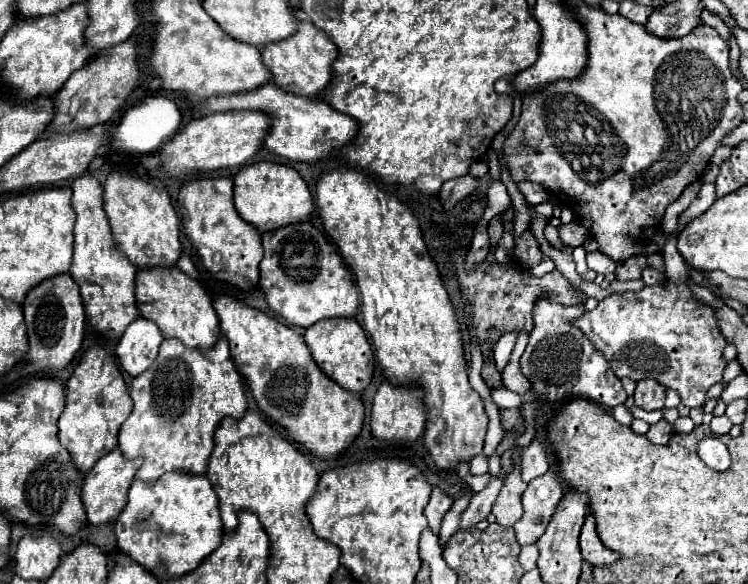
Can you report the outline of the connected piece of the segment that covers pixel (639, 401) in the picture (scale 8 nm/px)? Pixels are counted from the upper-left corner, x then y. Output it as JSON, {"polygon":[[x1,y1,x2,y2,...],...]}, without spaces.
{"polygon":[[643,379,637,383,635,387,635,405,645,409,645,411,653,411,653,409,663,409,663,401,665,401,665,387,661,387,657,381,653,379]]}

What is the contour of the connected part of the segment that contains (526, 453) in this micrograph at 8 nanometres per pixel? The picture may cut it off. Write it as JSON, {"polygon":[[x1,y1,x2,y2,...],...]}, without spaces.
{"polygon":[[533,439,531,445,523,447,521,451,523,451,521,479,525,483,529,483,535,477,541,477,549,469,549,463,547,463,547,457,545,457,545,449,543,449,543,445,537,439]]}

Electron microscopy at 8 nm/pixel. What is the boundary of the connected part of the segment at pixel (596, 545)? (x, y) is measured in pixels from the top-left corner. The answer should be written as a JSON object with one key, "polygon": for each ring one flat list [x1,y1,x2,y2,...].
{"polygon":[[587,515,585,519,585,525,581,529,581,537,579,537,579,547,581,547,581,555,587,563,591,565,611,565,619,559,617,553,613,553,611,549,607,549,601,539,597,537,597,531,595,531,595,519,593,515]]}

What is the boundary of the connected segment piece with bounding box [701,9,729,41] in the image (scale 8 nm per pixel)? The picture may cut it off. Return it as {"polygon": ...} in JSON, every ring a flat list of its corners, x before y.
{"polygon":[[705,9,705,11,701,13,701,21,703,21,705,25,711,25,711,27,713,27,725,41,729,41,729,29,727,29,727,25,725,25,715,13,711,13,711,11]]}

